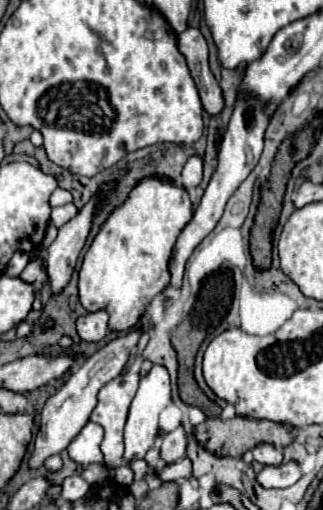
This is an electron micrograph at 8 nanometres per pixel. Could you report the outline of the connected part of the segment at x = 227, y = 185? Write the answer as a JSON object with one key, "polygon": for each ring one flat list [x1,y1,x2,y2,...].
{"polygon":[[244,99,236,101,228,131,226,131,226,135,224,135,224,139,220,143,218,167,216,167,216,171,214,171,214,175,212,175,212,179,210,179,210,183,206,187,206,193,204,193,200,205,194,211,192,221,182,229,182,233,180,233,180,237,178,237,176,245,174,245,174,251,172,251,172,257,170,257,170,285,172,287,182,287,184,265,186,265,188,257,200,245,200,241,216,227,218,219,222,217,222,211,224,211,224,205,226,205,228,197,238,189,238,185,248,177,248,173,258,163,258,157,262,153,262,137,264,137,264,131,268,127,268,121,270,119,264,115,262,103,244,101]]}

